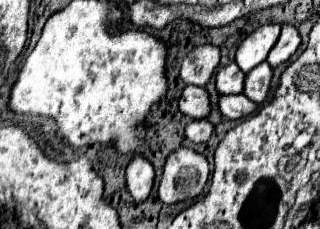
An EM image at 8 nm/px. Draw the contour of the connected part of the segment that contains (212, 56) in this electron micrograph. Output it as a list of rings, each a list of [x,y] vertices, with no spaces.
[[[200,45],[184,57],[180,77],[184,79],[184,83],[204,87],[212,79],[218,63],[220,63],[220,49],[216,45]]]

